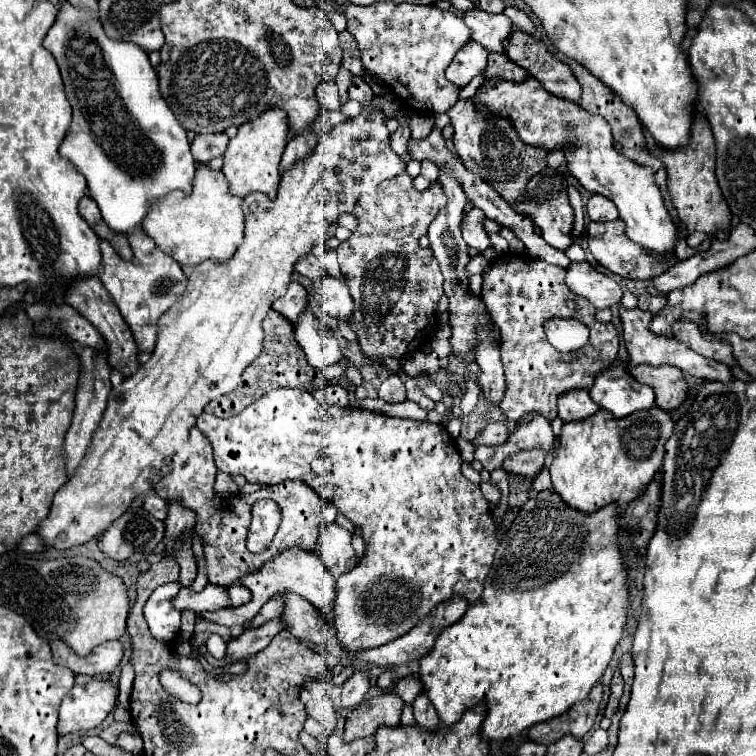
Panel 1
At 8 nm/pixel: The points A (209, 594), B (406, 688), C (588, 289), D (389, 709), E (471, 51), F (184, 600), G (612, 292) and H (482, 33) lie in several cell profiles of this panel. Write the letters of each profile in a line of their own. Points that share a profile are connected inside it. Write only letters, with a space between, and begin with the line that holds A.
A F
B
C G
D
E
H

